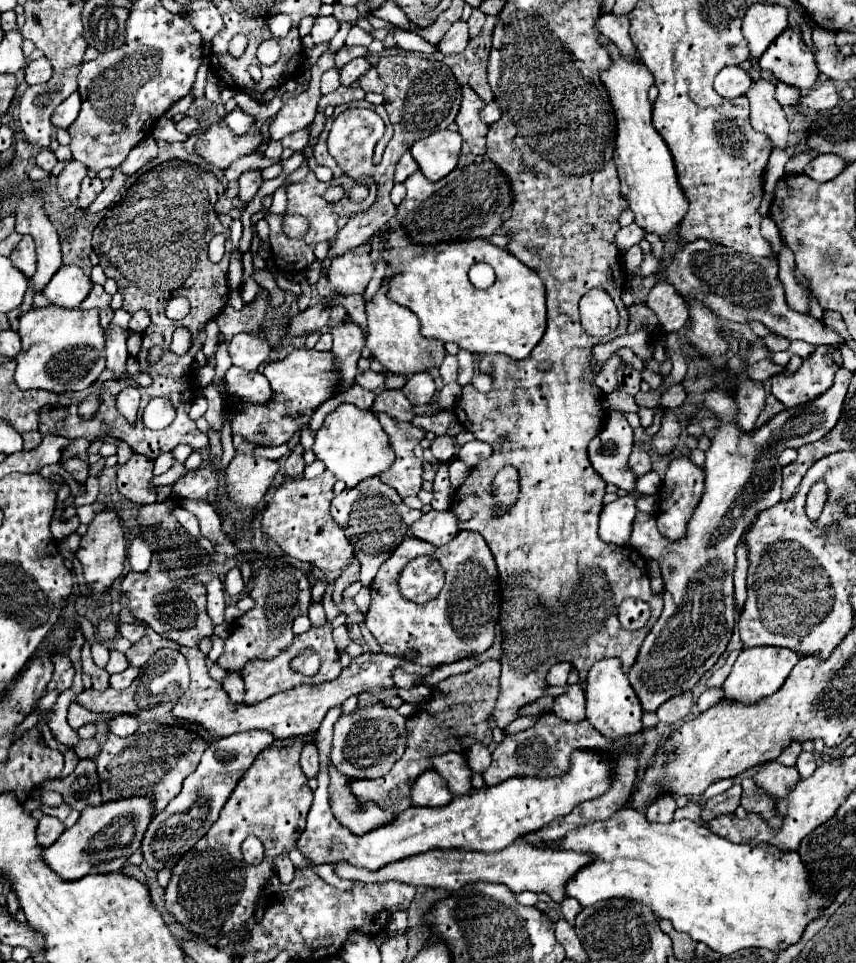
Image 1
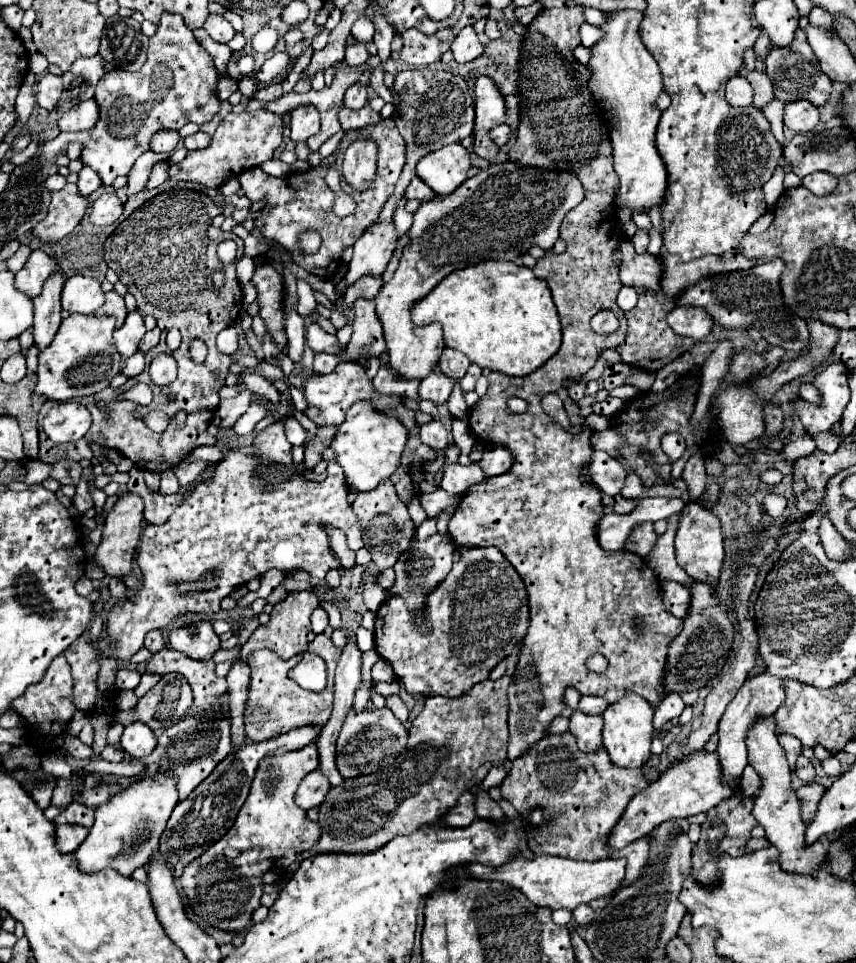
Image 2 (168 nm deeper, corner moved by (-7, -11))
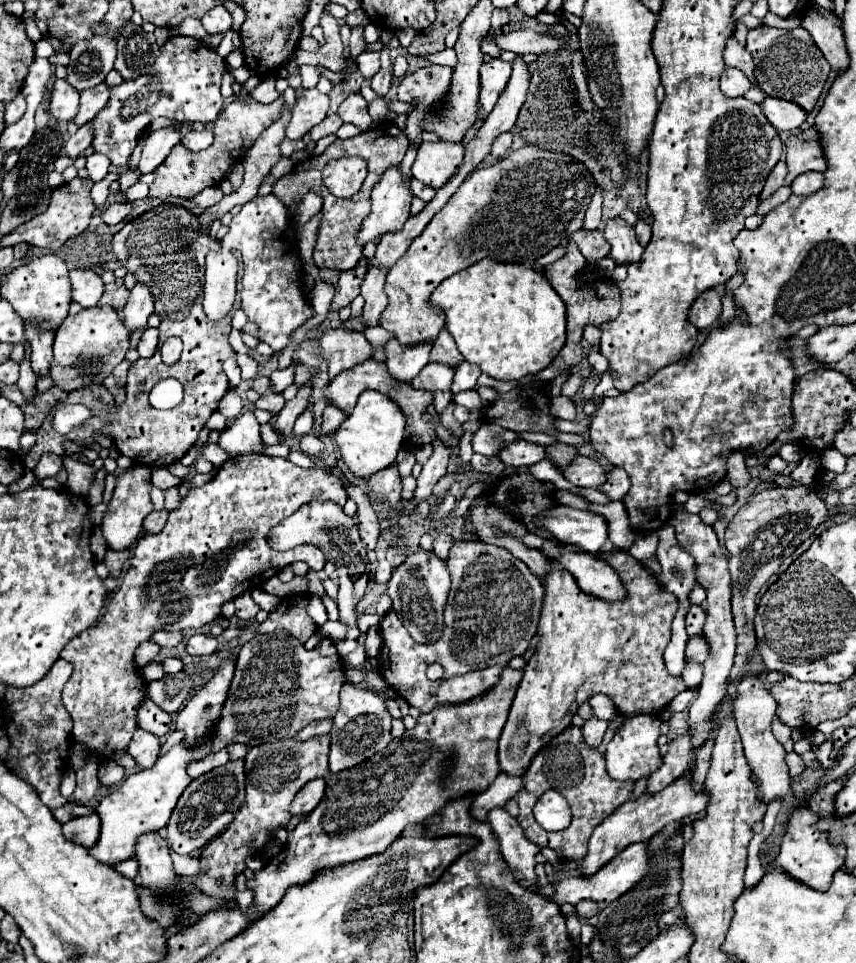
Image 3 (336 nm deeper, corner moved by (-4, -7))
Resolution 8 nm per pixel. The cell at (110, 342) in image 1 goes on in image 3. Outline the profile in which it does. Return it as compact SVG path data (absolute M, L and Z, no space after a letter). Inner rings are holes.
M136 282L136 286L130 290L130 298L124 308L124 316L126 316L124 324L128 326L128 330L140 332L146 328L146 320L152 312L154 312L154 298L150 288L142 282Z

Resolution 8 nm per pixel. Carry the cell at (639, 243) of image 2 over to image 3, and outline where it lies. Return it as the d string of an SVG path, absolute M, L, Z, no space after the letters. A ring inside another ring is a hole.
M638 220L636 226L634 226L634 230L636 230L638 242L640 242L642 246L646 246L646 244L650 242L650 236L652 236L652 226L650 226L650 222L648 222L648 220Z

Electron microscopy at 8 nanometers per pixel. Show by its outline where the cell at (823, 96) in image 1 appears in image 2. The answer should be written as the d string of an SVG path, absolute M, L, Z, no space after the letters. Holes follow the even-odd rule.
M805 100L789 102L785 106L783 122L789 130L793 130L797 134L811 132L819 124L819 108L813 106L811 102L805 102Z

